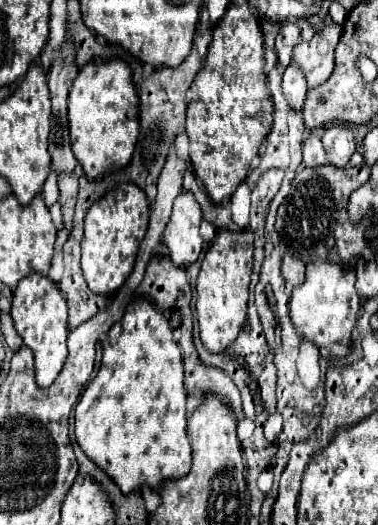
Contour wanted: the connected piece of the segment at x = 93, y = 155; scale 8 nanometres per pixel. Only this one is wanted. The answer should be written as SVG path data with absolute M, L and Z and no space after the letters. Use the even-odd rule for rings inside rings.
M123 61L91 63L83 67L69 93L71 147L89 181L101 179L109 169L121 169L131 161L139 135L139 97L131 69Z

